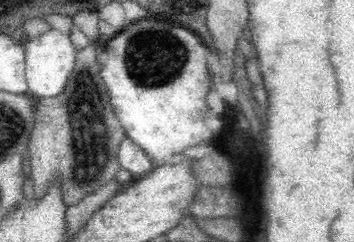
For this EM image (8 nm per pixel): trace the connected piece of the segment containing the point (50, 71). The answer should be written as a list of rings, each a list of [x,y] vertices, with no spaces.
[[[56,29],[29,38],[29,42],[24,44],[25,56],[27,56],[26,81],[28,82],[28,94],[36,99],[55,98],[65,90],[66,82],[73,74],[76,61],[76,49],[71,43],[71,39],[63,34],[59,34]]]

